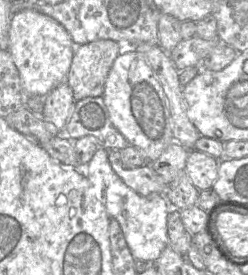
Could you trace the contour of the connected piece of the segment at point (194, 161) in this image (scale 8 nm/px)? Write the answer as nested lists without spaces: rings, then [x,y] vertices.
[[[192,149],[188,151],[184,170],[192,184],[201,191],[212,188],[217,179],[218,164],[219,160],[213,156]]]

